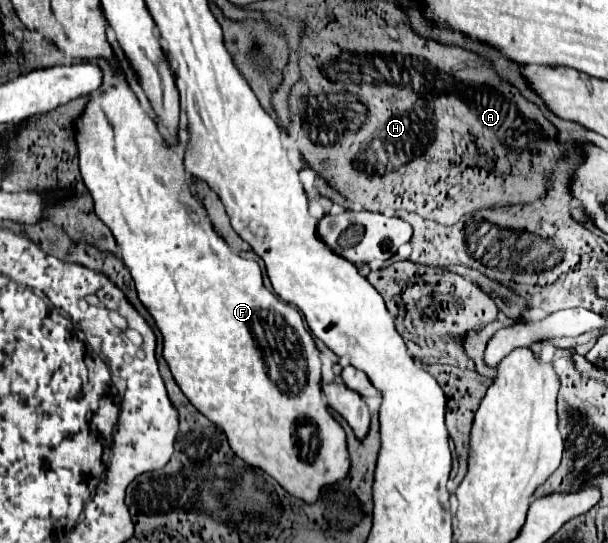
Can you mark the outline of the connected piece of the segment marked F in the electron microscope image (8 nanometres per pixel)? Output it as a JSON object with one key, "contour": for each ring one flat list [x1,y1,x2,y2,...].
{"contour":[[119,82,115,88,107,90,105,94,93,94,91,102,87,104,83,116,77,120,79,130,77,130,77,146,79,146,79,168,81,168,81,176,85,186,89,188,93,200,95,200,95,214,111,228,117,246,121,250,121,256,125,260,125,266,129,268,133,280,135,280,135,288,139,294,139,300,147,306,147,310,151,312,151,316,155,318,161,334,163,334,163,356,173,372,173,378,177,380,179,388,183,390,183,394,191,400,191,404,203,414,207,416,211,422,215,422,227,436,231,450,245,460,251,466,257,466,261,470,265,470,269,476,273,476,291,496,297,496,305,502,315,502,321,488,335,484,337,480,345,478,349,472,349,454,347,454,347,444,345,444,345,432,339,426,339,422,331,416,325,396,323,396,323,388,321,388,321,358,319,358,319,348,313,342,313,336,309,334,309,330,303,324,303,318,299,314,297,308,293,308,291,304,279,300,275,294,271,294,261,280,261,268,257,262,253,260,245,260,237,254,231,252,229,244,215,232,213,224,207,220,203,206,199,204,199,200,193,196,189,182,187,182,187,174,183,168,183,156,173,150,161,136,157,124,153,122,153,118,143,110,141,102,137,100,135,92,125,84]]}

